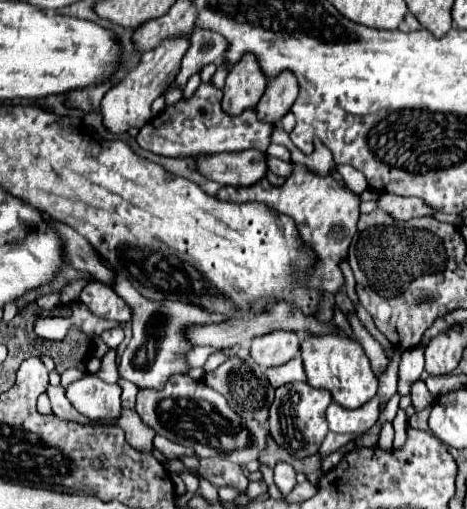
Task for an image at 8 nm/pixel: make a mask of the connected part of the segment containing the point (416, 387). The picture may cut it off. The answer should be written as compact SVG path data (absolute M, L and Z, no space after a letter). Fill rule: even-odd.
M416 381L416 383L412 385L410 397L412 397L412 405L414 405L416 411L422 411L422 409L430 407L432 401L434 401L434 397L430 395L430 391L428 391L428 387L426 387L424 381Z

